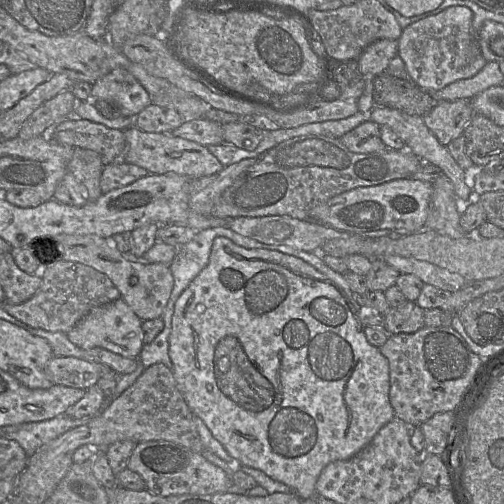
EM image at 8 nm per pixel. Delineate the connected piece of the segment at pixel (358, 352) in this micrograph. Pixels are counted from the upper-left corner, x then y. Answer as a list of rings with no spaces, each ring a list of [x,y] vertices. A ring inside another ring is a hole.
[[[217,237],[213,241],[210,258],[207,266],[191,281],[186,289],[181,293],[174,305],[174,311],[171,321],[171,333],[169,335],[169,357],[173,363],[172,371],[177,387],[190,410],[197,415],[206,424],[215,439],[217,439],[227,452],[243,466],[252,467],[261,470],[272,479],[282,482],[289,486],[300,499],[307,499],[316,494],[316,482],[322,470],[331,462],[346,460],[367,446],[378,431],[388,422],[395,418],[395,412],[390,403],[390,378],[389,362],[381,353],[380,349],[369,343],[365,335],[366,309],[362,308],[354,299],[353,291],[344,291],[338,284],[318,271],[304,260],[295,256],[285,254],[275,250],[267,249],[246,249],[238,246],[226,237]]]

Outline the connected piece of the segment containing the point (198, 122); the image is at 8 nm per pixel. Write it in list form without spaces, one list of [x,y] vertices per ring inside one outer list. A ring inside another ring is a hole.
[[[205,118],[185,120],[180,127],[170,134],[194,141],[206,147],[224,142],[222,124]]]

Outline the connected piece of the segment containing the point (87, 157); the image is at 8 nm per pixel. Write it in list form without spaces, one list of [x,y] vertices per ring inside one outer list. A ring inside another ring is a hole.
[[[74,148],[62,180],[57,184],[53,198],[71,206],[84,206],[97,200],[103,193],[100,179],[102,156],[83,148]]]

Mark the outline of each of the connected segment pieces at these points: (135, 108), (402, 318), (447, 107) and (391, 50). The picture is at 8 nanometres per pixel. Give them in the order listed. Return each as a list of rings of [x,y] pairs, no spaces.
[[[116,68],[99,78],[91,89],[91,102],[103,100],[113,105],[119,115],[136,117],[152,104],[140,82],[127,70]]]
[[[407,301],[398,307],[390,307],[385,316],[385,330],[389,334],[414,333],[425,326],[424,311],[416,302]]]
[[[470,100],[439,101],[434,108],[423,115],[423,120],[438,141],[447,146],[463,134],[474,114]]]
[[[380,39],[371,43],[358,58],[362,75],[381,74],[397,54],[398,40]]]

